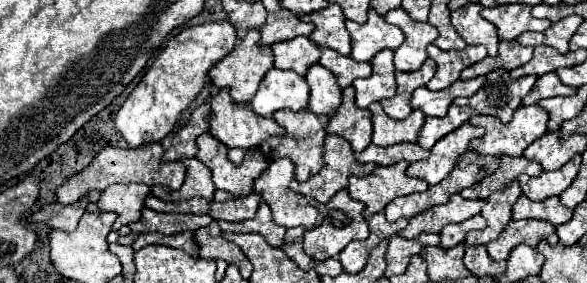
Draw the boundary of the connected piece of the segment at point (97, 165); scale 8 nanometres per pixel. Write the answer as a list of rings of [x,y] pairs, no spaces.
[[[152,143],[152,145],[140,145],[140,149],[120,149],[120,147],[106,147],[102,149],[94,161],[80,173],[76,173],[74,177],[70,177],[62,187],[58,187],[56,197],[58,203],[76,203],[78,199],[82,199],[84,195],[88,195],[88,191],[98,189],[104,191],[110,185],[116,183],[144,183],[148,187],[152,185],[166,185],[170,189],[180,189],[180,185],[184,183],[184,163],[182,161],[164,161],[164,147],[160,143]]]

